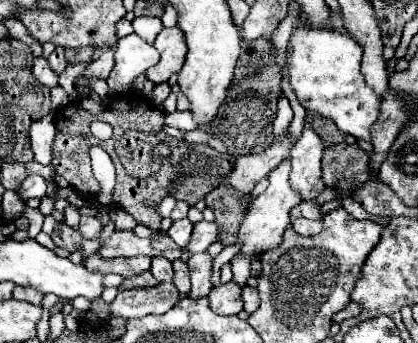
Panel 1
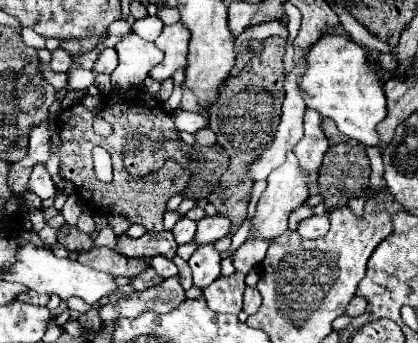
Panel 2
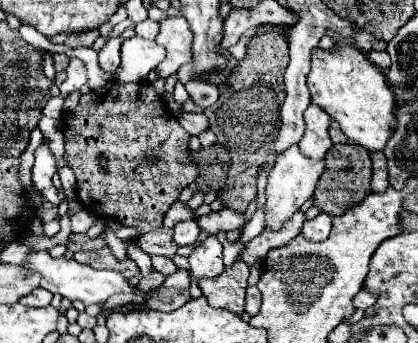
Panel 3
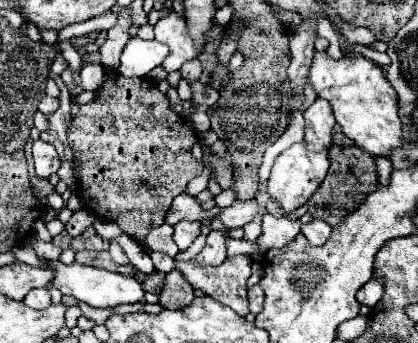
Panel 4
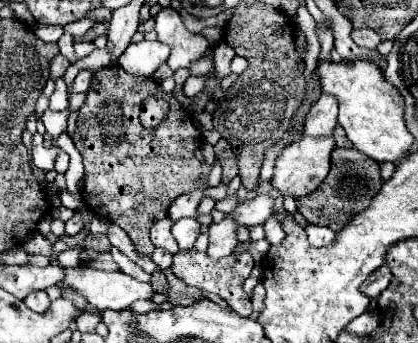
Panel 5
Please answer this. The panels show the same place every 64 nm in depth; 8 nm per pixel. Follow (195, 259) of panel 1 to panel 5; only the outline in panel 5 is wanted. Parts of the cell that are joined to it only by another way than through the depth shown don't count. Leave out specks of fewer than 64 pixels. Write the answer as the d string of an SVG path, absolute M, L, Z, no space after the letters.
M224 216L224 220L220 224L210 224L210 230L208 230L210 244L208 244L206 254L212 256L214 260L220 260L220 258L232 254L234 246L238 244L236 228L238 228L238 224L230 216Z

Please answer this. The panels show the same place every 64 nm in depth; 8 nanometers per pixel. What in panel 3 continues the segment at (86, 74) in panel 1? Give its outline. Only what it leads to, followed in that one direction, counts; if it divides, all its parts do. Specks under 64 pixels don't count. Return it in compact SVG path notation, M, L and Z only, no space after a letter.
M114 36L98 52L98 66L108 74L114 74L118 64L120 64L120 44L122 44L122 40L124 40L122 36Z

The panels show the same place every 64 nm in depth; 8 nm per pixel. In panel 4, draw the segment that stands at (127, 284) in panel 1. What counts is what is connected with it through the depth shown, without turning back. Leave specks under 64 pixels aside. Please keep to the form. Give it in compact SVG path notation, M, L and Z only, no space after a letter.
M152 272L144 282L144 288L146 288L146 292L152 292L152 294L158 294L160 290L162 290L162 284L164 284L164 274L162 272Z

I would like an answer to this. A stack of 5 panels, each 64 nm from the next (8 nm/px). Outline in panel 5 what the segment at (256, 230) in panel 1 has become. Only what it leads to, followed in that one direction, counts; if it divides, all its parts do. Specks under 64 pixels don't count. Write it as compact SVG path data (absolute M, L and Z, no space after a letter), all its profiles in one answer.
M304 136L302 140L286 146L284 152L276 160L274 176L270 180L272 188L276 188L282 196L292 196L292 198L312 194L324 182L324 178L328 176L332 148L334 148L332 136L326 136L326 138L308 138L308 136Z

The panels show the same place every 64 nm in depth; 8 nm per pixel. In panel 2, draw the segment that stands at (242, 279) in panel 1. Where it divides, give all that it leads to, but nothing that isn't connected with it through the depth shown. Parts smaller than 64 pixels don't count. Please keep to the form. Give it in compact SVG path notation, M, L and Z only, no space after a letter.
M248 240L248 242L244 242L242 248L238 252L234 252L234 256L232 256L232 264L234 264L236 272L248 274L256 264L262 262L266 250L268 250L266 240Z

